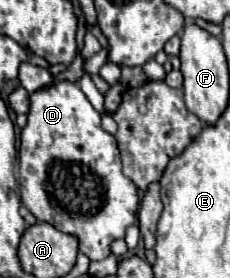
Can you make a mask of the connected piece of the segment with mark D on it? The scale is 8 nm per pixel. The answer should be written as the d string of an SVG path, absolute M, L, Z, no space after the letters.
M56 81L54 85L30 95L28 125L20 133L18 187L22 203L34 213L34 217L56 225L64 233L76 235L80 239L80 251L90 261L102 261L108 257L110 243L124 237L126 227L136 223L136 209L140 203L138 189L122 173L116 139L100 127L100 113L90 105L76 83Z

